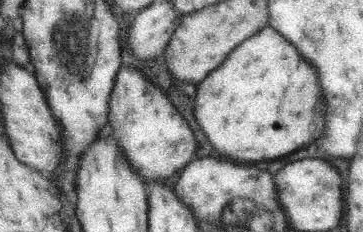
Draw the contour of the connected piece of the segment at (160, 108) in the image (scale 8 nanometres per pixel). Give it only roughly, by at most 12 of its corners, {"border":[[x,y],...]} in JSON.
{"border":[[121,66],[107,122],[143,179],[192,160],[196,140],[168,94]]}

